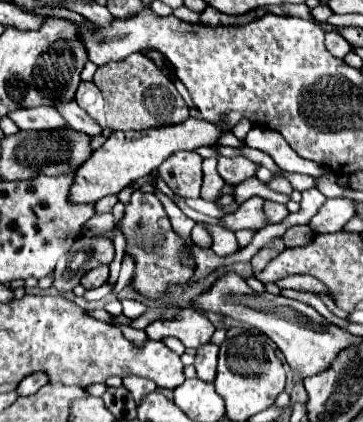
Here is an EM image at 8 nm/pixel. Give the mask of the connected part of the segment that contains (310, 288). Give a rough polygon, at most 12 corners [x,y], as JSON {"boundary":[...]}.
{"boundary":[[291,275],[277,281],[283,289],[329,295],[319,279]]}

